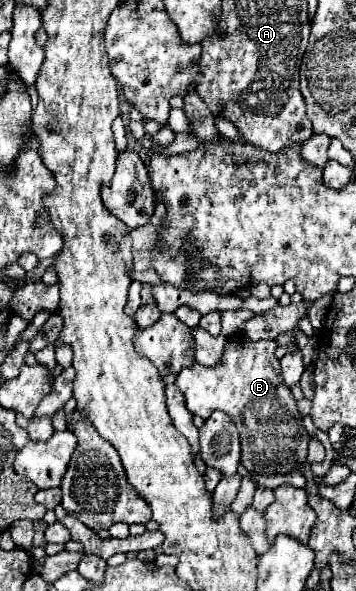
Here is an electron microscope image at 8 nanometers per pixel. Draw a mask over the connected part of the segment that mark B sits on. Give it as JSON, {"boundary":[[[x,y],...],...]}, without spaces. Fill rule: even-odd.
{"boundary":[[[229,337],[223,361],[217,367],[193,363],[175,377],[177,389],[185,395],[187,409],[207,419],[213,409],[229,413],[241,433],[241,463],[247,471],[261,475],[289,473],[299,461],[307,459],[309,435],[301,423],[297,401],[285,387],[275,357],[277,341],[249,341]],[[269,441],[273,445],[269,445]]]}

